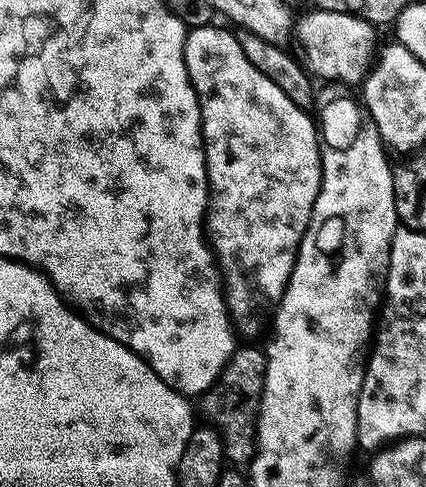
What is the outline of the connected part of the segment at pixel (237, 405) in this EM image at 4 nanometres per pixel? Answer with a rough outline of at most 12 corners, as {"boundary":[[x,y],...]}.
{"boundary":[[240,346],[199,397],[232,466],[251,465],[268,357]]}

